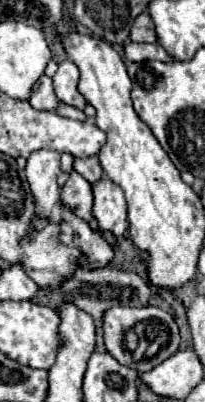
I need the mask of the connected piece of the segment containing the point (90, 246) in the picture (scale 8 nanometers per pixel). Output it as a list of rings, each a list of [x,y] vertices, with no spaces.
[[[61,208],[63,214],[63,222],[67,222],[73,232],[73,244],[81,250],[83,258],[81,258],[81,266],[87,270],[97,270],[97,268],[105,268],[111,264],[115,252],[113,248],[101,238],[99,232],[91,230],[89,224],[85,220],[81,220],[79,216],[75,216],[69,208]]]

